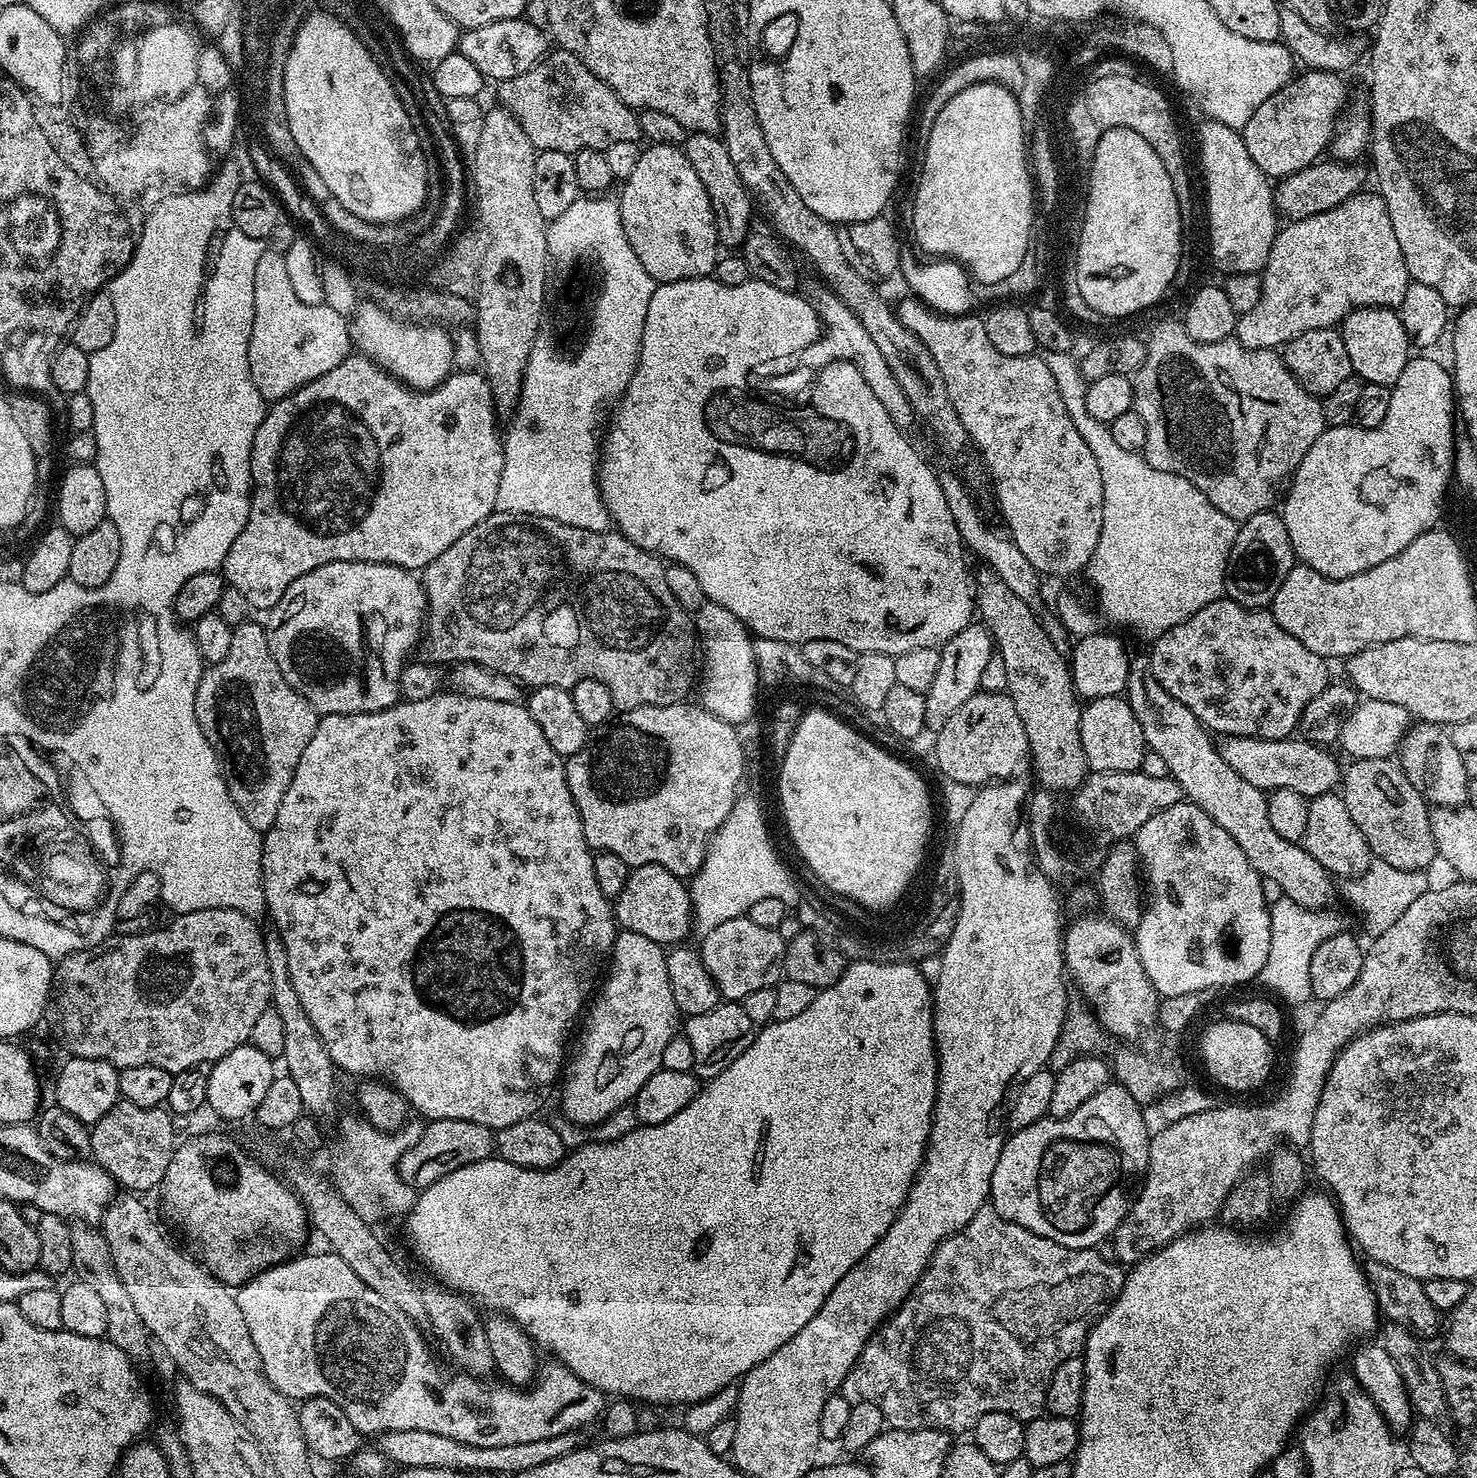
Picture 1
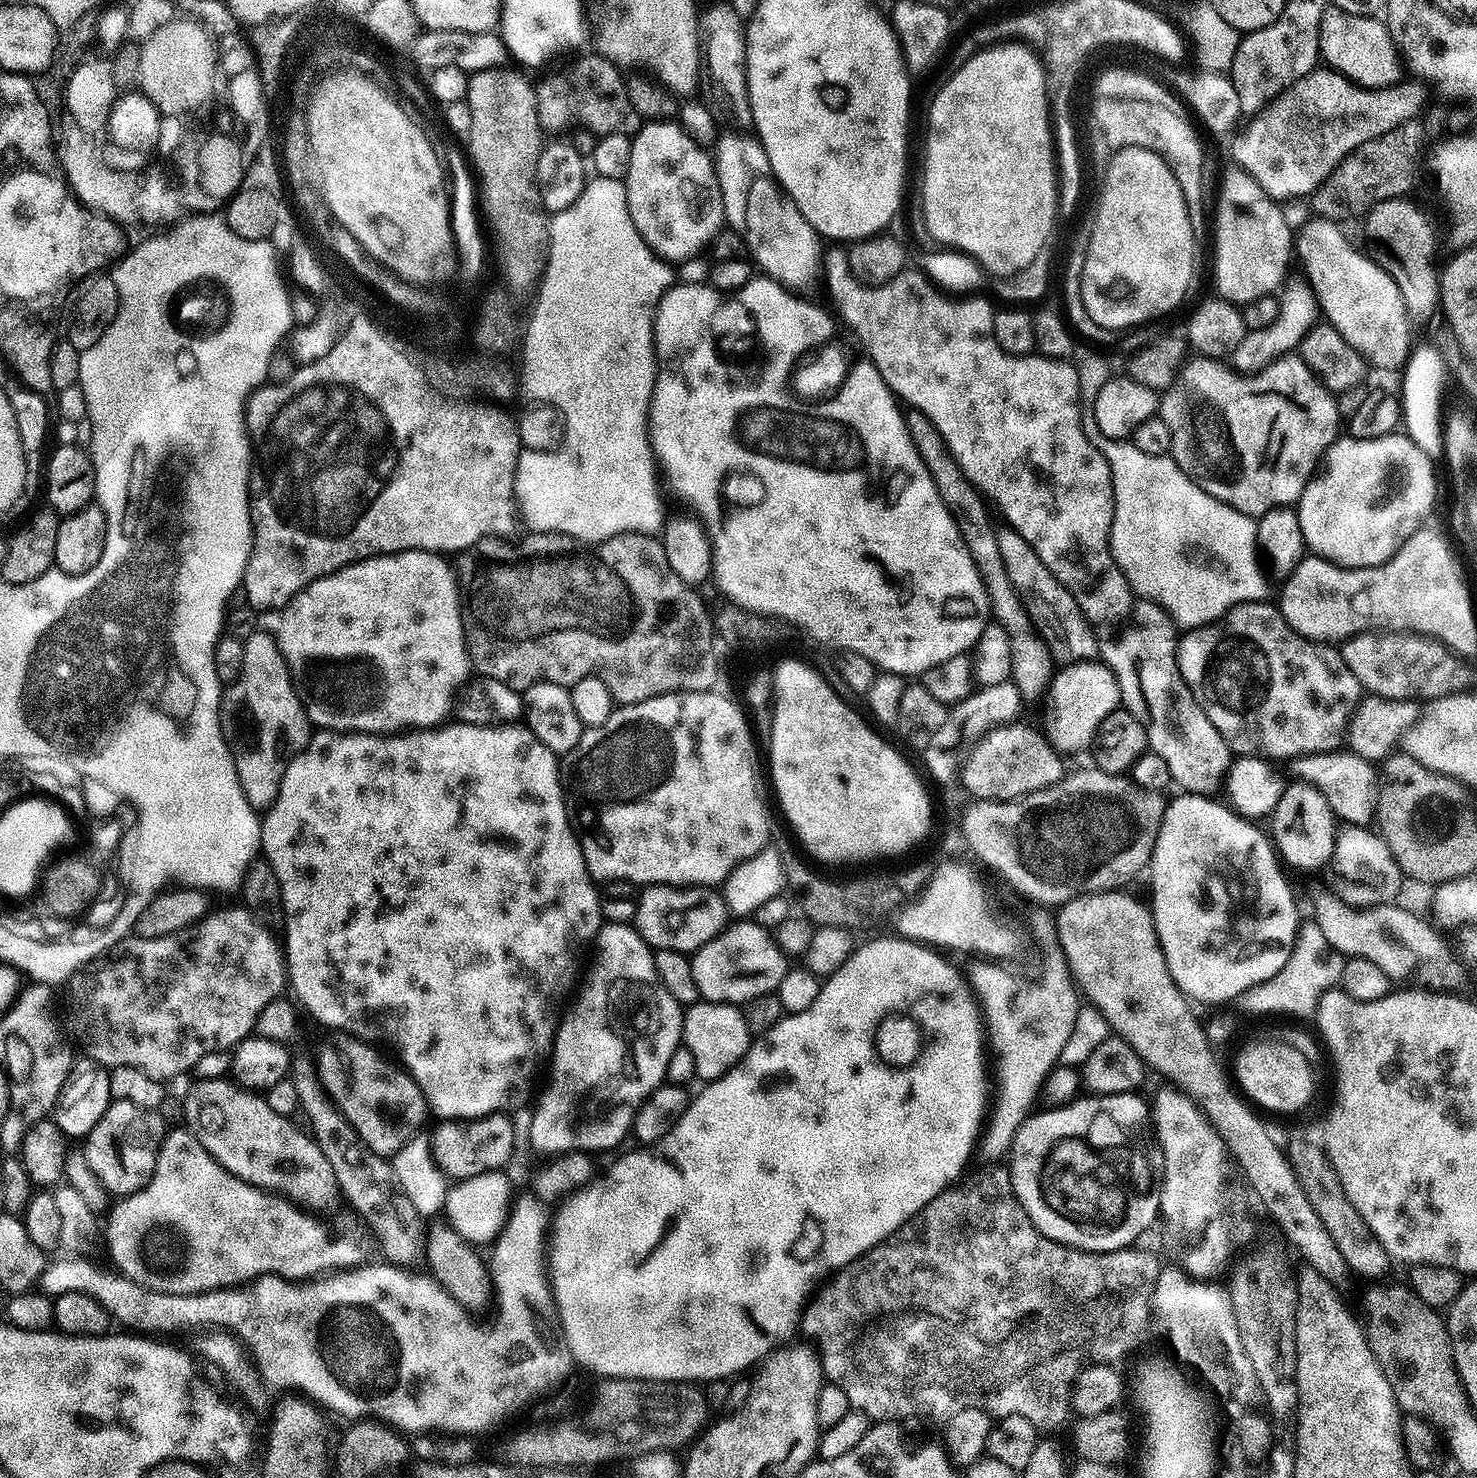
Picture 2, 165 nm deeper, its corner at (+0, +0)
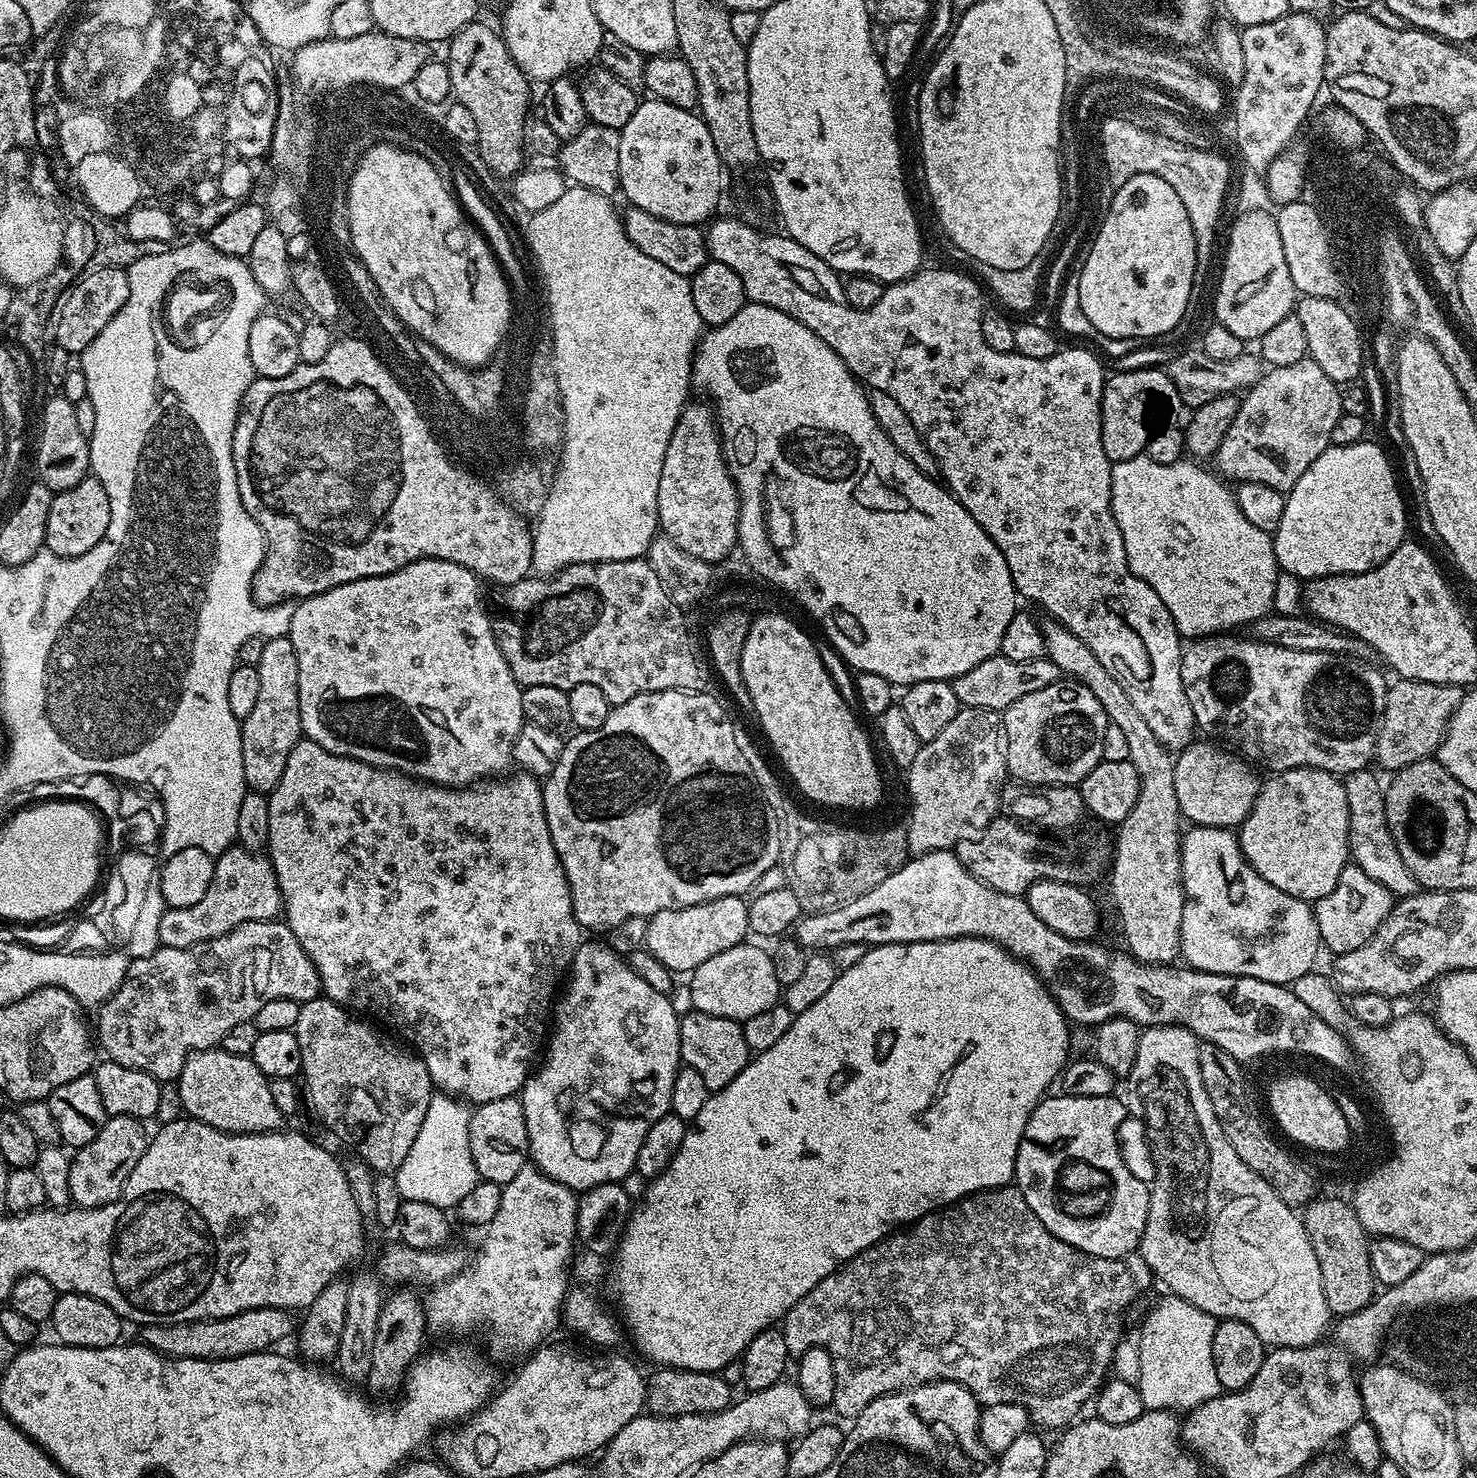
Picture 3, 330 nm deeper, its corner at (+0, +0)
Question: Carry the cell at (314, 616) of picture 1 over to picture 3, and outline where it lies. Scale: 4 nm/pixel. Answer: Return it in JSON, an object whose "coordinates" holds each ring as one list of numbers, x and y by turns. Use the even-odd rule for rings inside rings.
{"coordinates":[[415,560,390,574,346,582,325,592,303,597,293,607,292,621,287,634,288,641,294,646,294,658,298,658,301,733,335,756,366,762,375,768,390,768,393,772,403,772,414,780,439,784,442,788,472,786,485,778,496,778,507,773,508,764,513,763,512,748,526,723,522,714,522,686,514,678,494,638,489,609,487,612,480,601,480,584,481,581,474,573,454,562]]}

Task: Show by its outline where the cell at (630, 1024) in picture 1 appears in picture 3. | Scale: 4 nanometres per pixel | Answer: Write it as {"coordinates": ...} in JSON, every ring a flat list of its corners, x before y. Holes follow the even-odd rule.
{"coordinates":[[596,940,581,943,574,954,566,983,554,1004,556,1033,551,1033,547,1041,545,1064,540,1072,538,1068,529,1075,518,1093,526,1118,531,1163,577,1194,594,1186,627,1181,627,1176,633,1175,642,1138,658,1118,670,1111,670,1090,674,1090,674,1078,682,1066,680,1017,671,999,649,986,623,955]]}

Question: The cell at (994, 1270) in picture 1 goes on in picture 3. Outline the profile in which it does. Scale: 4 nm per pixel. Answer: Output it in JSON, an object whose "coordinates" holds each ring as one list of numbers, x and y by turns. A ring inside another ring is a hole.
{"coordinates":[[1015,1186,1003,1188,985,1188,982,1192,973,1192,964,1196,954,1204,928,1212,923,1218,899,1230,893,1231,874,1246,862,1250,852,1260,847,1260,836,1271,830,1273,810,1294,806,1294,789,1310,782,1321,782,1331,786,1338,786,1346,793,1357,799,1358,803,1352,811,1348,825,1348,834,1362,836,1385,831,1407,836,1408,840,1416,854,1418,870,1402,888,1396,891,1392,900,1392,904,1388,913,1388,919,1384,932,1384,936,1380,952,1380,956,1384,968,1388,970,1394,979,1400,981,1405,989,1404,1021,1404,1028,1409,1029,1417,1036,1420,1044,1428,1060,1428,1071,1425,1081,1415,1084,1403,1095,1397,1105,1375,1104,1367,1112,1360,1112,1347,1116,1344,1116,1323,1120,1320,1120,1311,1139,1294,1143,1288,1154,1284,1150,1266,1139,1254,1123,1257,1119,1260,1091,1256,1082,1249,1062,1242,1026,1206,1026,1198]]}

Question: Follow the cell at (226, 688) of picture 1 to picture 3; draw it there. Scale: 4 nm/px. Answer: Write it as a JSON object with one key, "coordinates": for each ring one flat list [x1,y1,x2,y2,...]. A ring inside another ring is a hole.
{"coordinates":[[273,636,265,639,262,658,255,664,261,687,258,702,254,710,242,721,240,737,242,738,242,770,244,783,251,791,272,793,282,778,282,770,286,770,286,758,290,758,290,750,300,739,300,707,298,706,298,658,294,658,294,646,287,636]]}

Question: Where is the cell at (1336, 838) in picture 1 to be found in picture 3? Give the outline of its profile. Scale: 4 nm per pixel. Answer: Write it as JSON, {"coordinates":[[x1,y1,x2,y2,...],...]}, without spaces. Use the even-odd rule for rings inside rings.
{"coordinates":[[1349,864,1339,875,1338,884,1325,898,1315,901,1313,912,1318,922,1321,943,1335,955,1362,946,1377,932,1394,903,1392,892,1375,882,1355,864]]}

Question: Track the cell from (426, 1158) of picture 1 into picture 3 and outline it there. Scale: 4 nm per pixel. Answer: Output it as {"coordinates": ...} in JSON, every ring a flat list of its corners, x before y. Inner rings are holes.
{"coordinates":[[507,1096,475,1105,470,1118,470,1154,474,1158,477,1177,489,1184,508,1184,518,1170,529,1163,526,1118,516,1096]]}

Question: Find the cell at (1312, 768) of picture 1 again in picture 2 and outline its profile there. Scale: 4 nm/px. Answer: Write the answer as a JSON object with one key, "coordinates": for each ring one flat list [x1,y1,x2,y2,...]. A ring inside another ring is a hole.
{"coordinates":[[1351,750,1335,752,1319,752,1309,756,1297,756,1291,761,1293,777,1303,783,1314,786,1326,798,1332,815,1337,821,1348,826,1368,826,1373,823,1374,809,1378,795,1378,772,1374,769,1373,761,1363,760]]}

